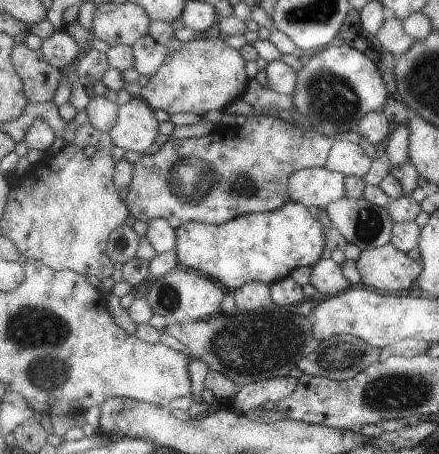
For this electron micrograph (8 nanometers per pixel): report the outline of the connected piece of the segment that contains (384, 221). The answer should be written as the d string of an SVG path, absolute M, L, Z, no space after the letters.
M345 196L330 203L325 211L348 243L358 245L361 251L384 246L391 241L396 221L388 209L376 206L364 197L354 200Z

